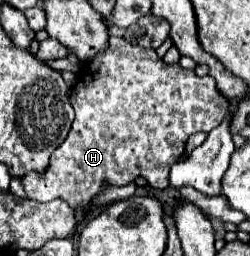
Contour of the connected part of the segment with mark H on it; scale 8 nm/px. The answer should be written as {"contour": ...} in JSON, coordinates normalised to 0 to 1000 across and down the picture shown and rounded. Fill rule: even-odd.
{"contour":[[[444,141],[436,148],[428,203],[396,211],[364,250],[332,250],[332,273],[316,281],[308,328],[284,352],[284,414],[300,422],[300,469],[292,469],[284,516],[260,539],[260,555],[204,602],[204,633],[180,656],[180,680],[100,680],[100,695],[84,695],[92,742],[108,750],[108,773],[124,773],[124,781],[196,789],[196,781],[220,781],[220,773],[252,773],[260,789],[276,789],[284,813],[308,813],[308,805],[340,805],[404,742],[412,711],[436,711],[436,719],[460,719],[460,727],[492,727],[492,719],[532,711],[548,688],[572,688],[596,711],[596,727],[612,727],[612,734],[668,734],[676,727],[676,656],[740,594],[748,539],[764,523],[780,523],[780,516],[844,516],[860,492],[876,492],[900,469],[900,445],[916,438],[916,391],[900,375],[884,375],[884,359],[868,352],[868,328],[860,328],[852,297],[796,305],[772,273],[740,273],[716,250],[660,250],[620,211],[620,195],[564,195],[564,180],[532,180],[524,164],[508,164],[500,148],[476,148],[476,141]]]}

